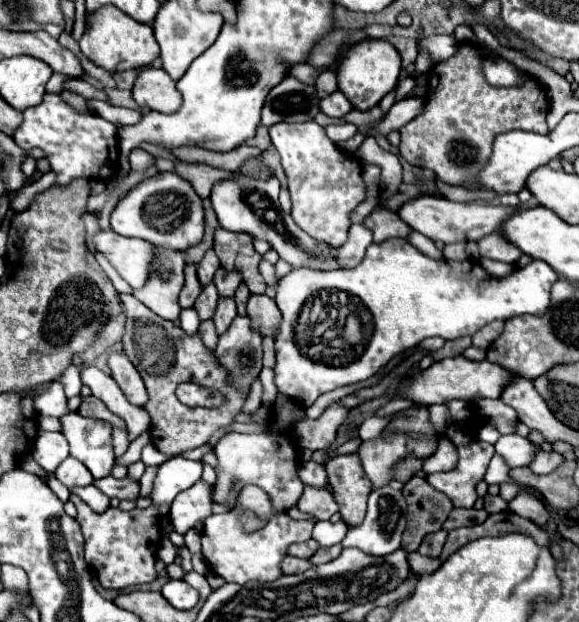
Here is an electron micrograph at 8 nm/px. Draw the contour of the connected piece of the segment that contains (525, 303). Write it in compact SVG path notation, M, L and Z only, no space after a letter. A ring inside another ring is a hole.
M405 239L371 243L365 259L355 269L293 269L279 281L275 297L283 313L283 323L275 335L277 389L295 399L297 405L309 407L321 393L369 379L393 355L419 345L427 337L457 339L475 335L493 321L507 321L523 313L545 313L555 281L557 273L545 261L531 261L507 277L495 277L471 259L431 259ZM321 291L341 291L343 309L331 333L323 339L307 339L309 323L297 321L305 299Z

